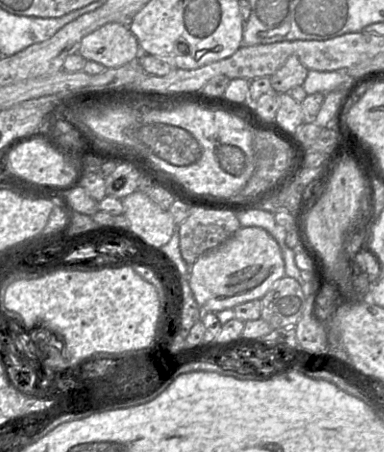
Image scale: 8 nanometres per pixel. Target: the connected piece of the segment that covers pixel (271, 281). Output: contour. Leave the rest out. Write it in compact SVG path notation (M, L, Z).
M241 227L219 246L205 252L189 269L189 287L204 312L233 309L239 304L261 300L285 276L285 264L277 241L263 228Z

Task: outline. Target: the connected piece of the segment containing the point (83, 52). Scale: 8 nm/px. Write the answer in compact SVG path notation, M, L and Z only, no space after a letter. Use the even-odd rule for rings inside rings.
M107 23L85 36L78 53L87 61L93 61L107 69L130 64L144 53L129 28L120 23Z

